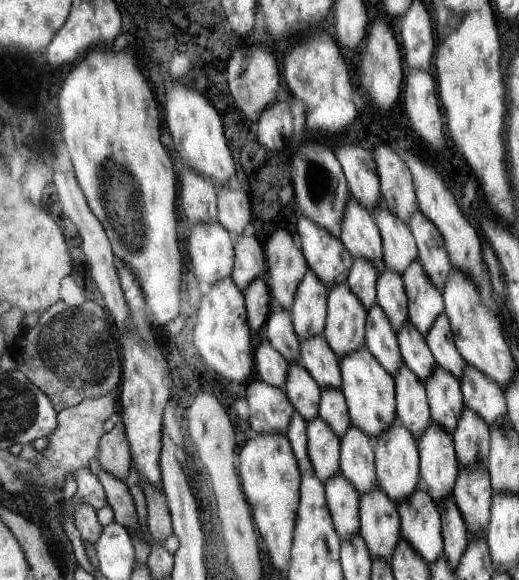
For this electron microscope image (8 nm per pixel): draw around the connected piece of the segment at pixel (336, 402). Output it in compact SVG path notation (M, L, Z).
M321 389L319 402L319 417L325 420L328 428L339 438L348 432L351 425L348 407L342 391L336 389Z

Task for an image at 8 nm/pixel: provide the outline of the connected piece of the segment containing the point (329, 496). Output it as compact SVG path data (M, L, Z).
M340 473L324 486L326 504L339 540L350 541L359 534L361 498L350 481Z

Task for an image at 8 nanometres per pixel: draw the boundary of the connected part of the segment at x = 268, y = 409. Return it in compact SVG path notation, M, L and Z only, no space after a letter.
M254 377L246 384L253 434L285 435L294 414L294 407L284 390Z

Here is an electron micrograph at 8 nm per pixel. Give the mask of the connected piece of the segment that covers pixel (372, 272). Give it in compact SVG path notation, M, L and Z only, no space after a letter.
M354 259L346 280L354 296L369 311L377 303L377 270L375 266L364 259Z

